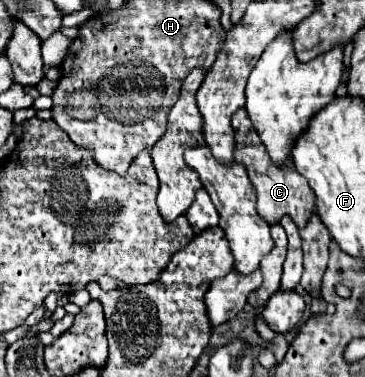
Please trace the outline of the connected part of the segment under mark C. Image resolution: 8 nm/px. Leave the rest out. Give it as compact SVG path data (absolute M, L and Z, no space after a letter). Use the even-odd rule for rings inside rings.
M238 108L232 114L232 128L236 132L236 142L238 142L236 152L234 152L234 160L238 164L244 164L248 170L248 178L250 178L252 186L256 188L256 196L258 196L258 214L268 224L278 222L284 214L290 214L298 228L306 226L310 214L314 212L314 190L310 188L308 180L294 170L292 160L288 160L284 166L276 166L272 162L266 146L262 144L258 132L254 130L254 126L246 114L246 108Z

